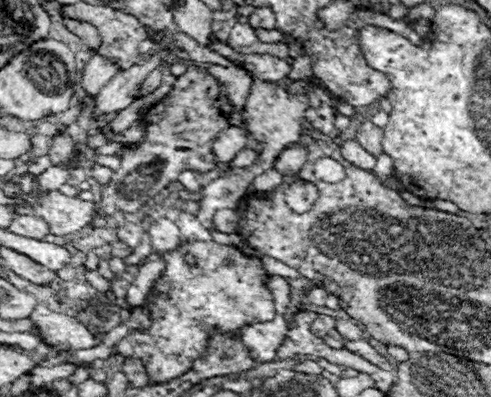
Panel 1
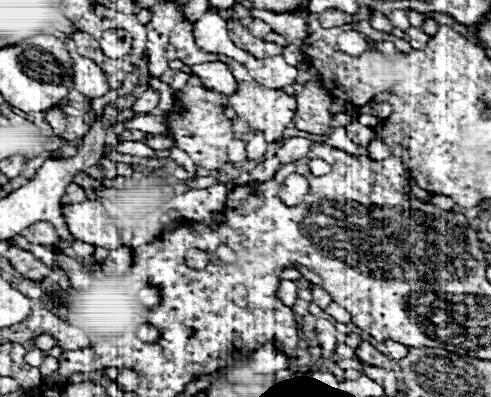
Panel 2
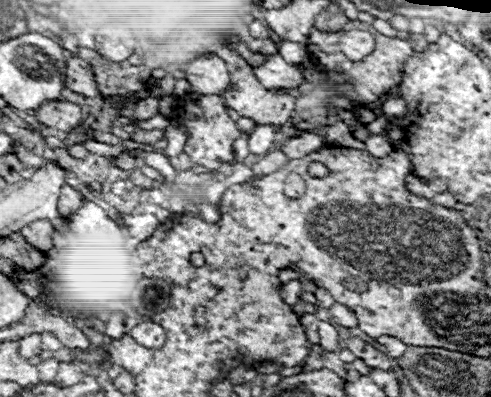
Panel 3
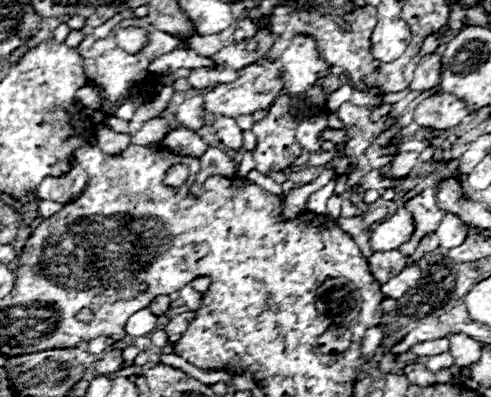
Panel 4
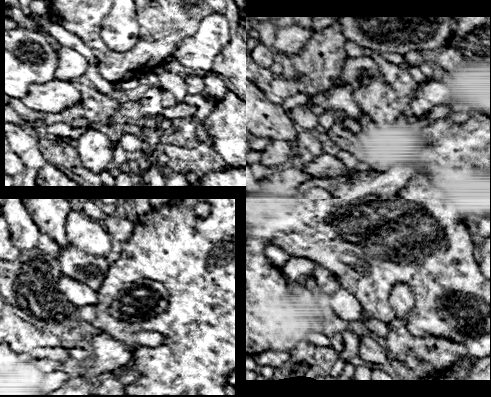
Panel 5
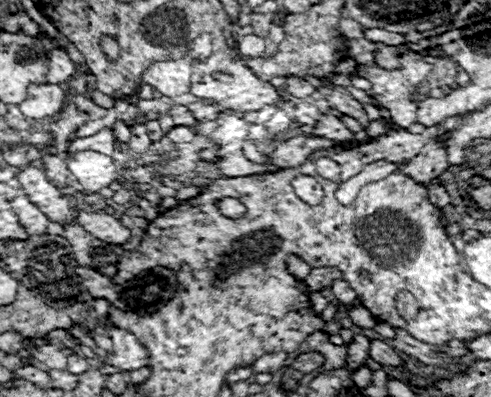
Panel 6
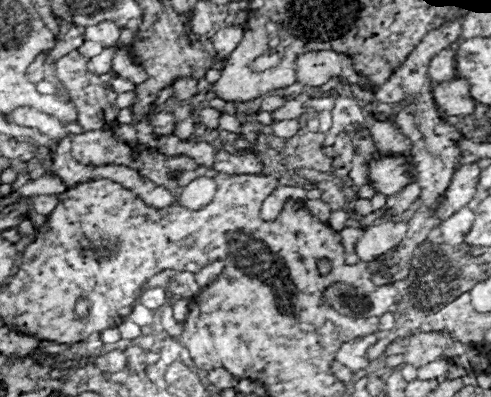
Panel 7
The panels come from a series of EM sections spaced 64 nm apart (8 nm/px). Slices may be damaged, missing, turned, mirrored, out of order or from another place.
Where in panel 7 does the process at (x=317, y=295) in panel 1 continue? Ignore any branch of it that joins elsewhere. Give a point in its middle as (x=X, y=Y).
(x=153, y=298)

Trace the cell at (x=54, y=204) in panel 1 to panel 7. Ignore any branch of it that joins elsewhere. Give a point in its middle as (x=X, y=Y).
(x=380, y=239)

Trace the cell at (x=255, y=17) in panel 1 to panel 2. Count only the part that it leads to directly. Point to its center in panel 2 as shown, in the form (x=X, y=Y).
(x=259, y=29)

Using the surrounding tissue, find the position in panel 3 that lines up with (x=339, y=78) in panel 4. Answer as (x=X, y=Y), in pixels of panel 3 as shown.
(x=162, y=78)

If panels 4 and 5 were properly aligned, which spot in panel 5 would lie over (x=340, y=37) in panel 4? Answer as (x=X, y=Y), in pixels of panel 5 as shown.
(x=178, y=23)

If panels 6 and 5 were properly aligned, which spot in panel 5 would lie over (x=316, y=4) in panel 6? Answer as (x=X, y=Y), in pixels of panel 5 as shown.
(x=322, y=26)

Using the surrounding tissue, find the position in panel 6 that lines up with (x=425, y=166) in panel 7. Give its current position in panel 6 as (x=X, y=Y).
(x=64, y=163)

